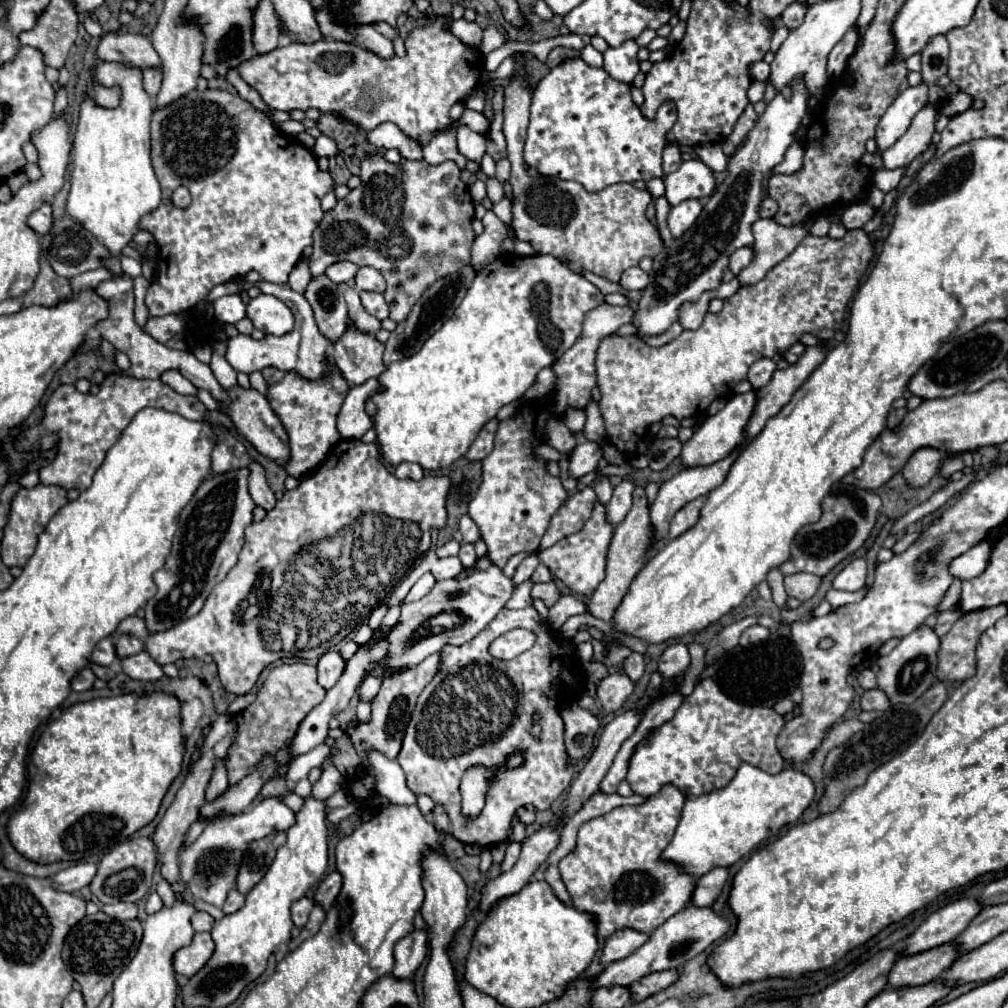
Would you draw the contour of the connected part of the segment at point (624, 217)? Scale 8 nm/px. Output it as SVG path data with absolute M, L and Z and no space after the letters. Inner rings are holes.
M514 79L504 91L504 135L508 143L508 161L512 163L512 229L518 239L528 241L538 253L568 257L570 269L592 271L618 283L622 271L640 263L642 257L656 257L664 251L658 229L648 221L646 207L652 197L632 183L616 183L590 193L576 181L558 177L530 177L522 159L530 115L530 89L524 79Z

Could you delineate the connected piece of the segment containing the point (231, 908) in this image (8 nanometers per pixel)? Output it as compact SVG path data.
M232 889L232 891L228 893L228 897L226 897L226 903L222 905L222 911L224 911L226 915L230 915L230 913L236 913L242 905L244 905L244 897L242 897L236 889Z

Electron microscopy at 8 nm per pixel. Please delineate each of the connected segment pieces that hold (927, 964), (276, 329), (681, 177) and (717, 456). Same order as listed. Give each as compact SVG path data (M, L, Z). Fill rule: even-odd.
M954 943L940 945L928 953L918 953L912 957L900 957L892 971L888 973L888 985L892 987L918 987L932 983L942 977L942 973L956 961L958 951Z
M258 295L250 301L246 315L254 323L256 329L268 335L286 335L294 327L292 311L272 295Z
M696 159L684 161L674 173L664 177L666 199L670 205L678 205L686 199L704 199L714 191L712 171Z
M748 391L748 393L742 393L742 395L736 395L732 397L726 407L722 411L718 411L716 415L708 417L704 421L704 425L692 435L692 439L688 443L684 443L682 447L682 461L688 465L688 467L700 467L700 465L712 465L716 461L722 461L724 457L728 457L734 449L740 449L746 445L746 437L744 437L744 429L746 429L746 423L754 411L754 405L756 405L756 391Z

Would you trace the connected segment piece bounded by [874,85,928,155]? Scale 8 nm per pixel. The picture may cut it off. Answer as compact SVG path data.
M908 87L904 89L896 101L888 107L884 117L876 127L876 155L882 155L888 147L892 147L910 127L914 115L926 105L928 101L928 87Z

